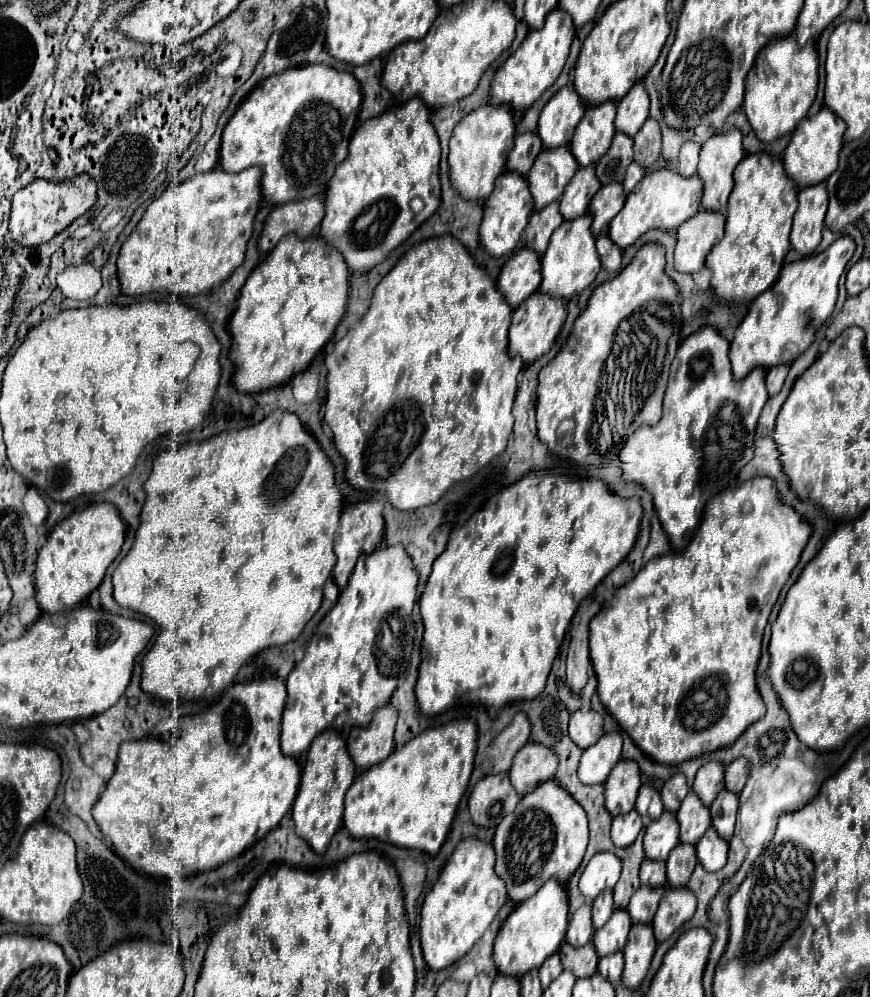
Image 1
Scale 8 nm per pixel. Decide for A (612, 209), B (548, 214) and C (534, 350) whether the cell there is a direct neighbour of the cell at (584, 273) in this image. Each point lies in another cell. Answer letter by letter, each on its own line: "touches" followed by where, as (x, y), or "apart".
A: touches (591, 223)
B: touches (550, 237)
C: touches (552, 295)

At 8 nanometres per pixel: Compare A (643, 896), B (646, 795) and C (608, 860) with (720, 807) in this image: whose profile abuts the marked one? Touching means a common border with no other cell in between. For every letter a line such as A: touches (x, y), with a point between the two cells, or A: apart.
A: apart
B: apart
C: apart

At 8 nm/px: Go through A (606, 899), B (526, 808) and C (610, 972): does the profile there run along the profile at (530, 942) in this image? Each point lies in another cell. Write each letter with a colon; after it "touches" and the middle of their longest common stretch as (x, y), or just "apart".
A: apart
B: touches (541, 886)
C: apart

